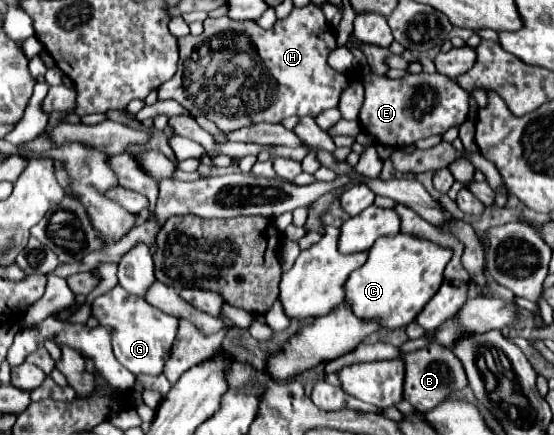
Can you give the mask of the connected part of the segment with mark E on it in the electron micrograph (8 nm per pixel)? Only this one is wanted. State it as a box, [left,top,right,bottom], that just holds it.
[359,73,469,149]

